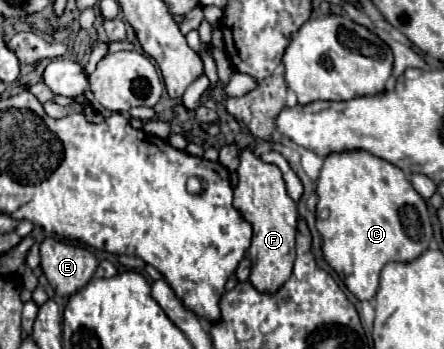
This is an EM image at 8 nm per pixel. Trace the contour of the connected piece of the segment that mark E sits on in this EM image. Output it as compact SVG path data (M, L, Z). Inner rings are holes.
M45 238L41 244L41 268L57 296L79 292L95 274L97 258L83 246Z

